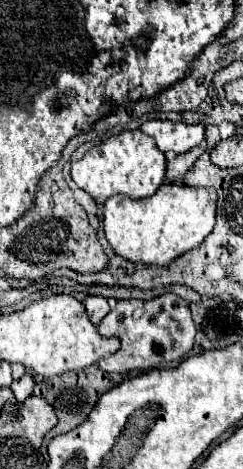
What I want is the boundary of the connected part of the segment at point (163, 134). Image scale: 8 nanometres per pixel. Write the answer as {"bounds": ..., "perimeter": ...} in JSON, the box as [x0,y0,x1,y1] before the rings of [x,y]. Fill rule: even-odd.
{"bounds":[141,120,205,154],"perimeter":[[[149,120],[141,126],[143,134],[149,134],[157,140],[161,152],[183,154],[199,146],[205,136],[203,124],[183,124],[183,122],[169,122],[169,120]]]}

